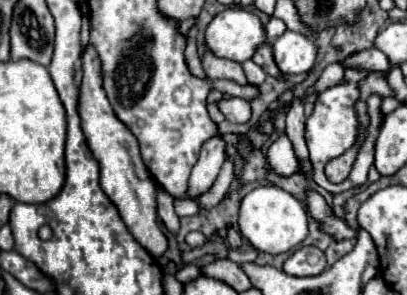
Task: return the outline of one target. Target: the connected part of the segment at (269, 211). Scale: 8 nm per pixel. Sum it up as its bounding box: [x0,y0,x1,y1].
[240,187,308,255]

